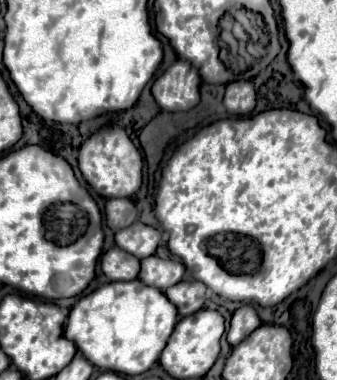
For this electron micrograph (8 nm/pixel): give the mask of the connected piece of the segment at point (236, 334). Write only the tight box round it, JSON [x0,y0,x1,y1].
[228,304,260,346]

